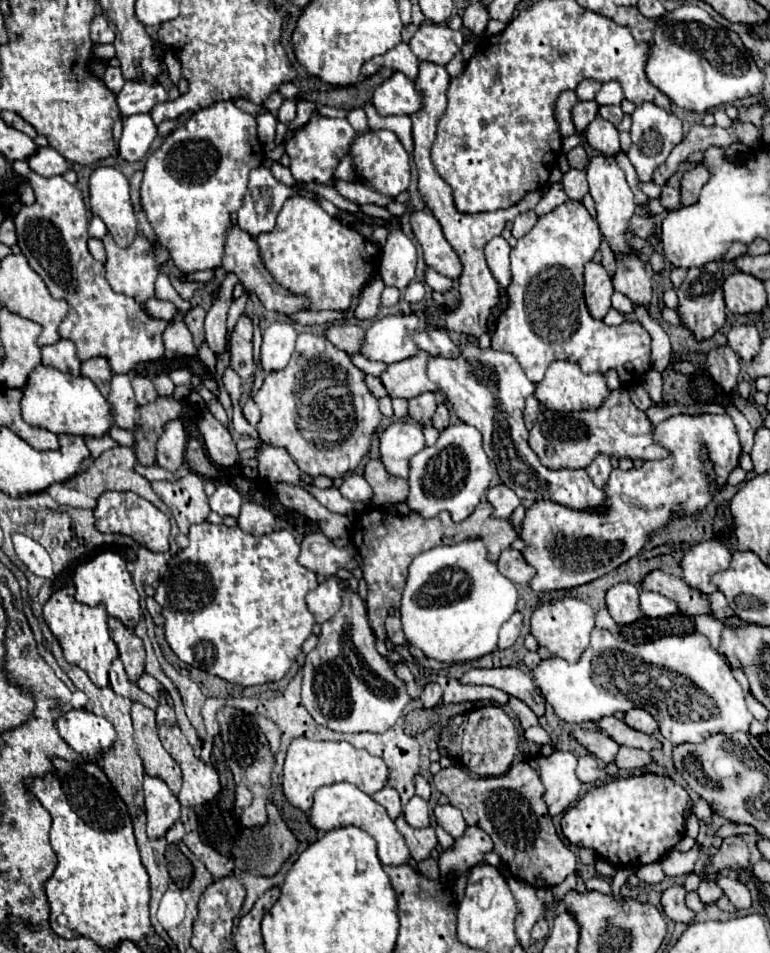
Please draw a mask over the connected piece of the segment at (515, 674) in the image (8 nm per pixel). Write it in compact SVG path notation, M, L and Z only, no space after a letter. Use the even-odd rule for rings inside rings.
M491 668L491 670L469 670L459 678L463 684L487 684L495 686L519 700L523 700L537 716L545 714L545 704L535 688L533 680L521 668Z

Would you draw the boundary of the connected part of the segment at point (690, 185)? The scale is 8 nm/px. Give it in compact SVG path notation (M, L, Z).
M695 166L693 170L685 172L681 178L681 204L683 206L695 204L699 198L699 192L707 180L709 180L709 172L703 166Z

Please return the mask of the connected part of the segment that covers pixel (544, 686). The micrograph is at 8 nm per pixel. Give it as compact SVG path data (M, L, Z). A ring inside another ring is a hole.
M593 628L591 646L579 662L569 664L561 658L549 658L531 674L543 698L565 722L597 722L615 712L643 708L657 720L663 738L673 746L703 742L713 734L747 732L753 720L725 656L713 650L709 640L699 632L631 644L613 636L609 630Z

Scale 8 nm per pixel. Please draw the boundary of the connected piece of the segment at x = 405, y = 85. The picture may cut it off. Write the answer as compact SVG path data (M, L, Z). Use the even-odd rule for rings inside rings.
M395 72L373 94L373 106L381 116L411 116L423 106L423 94L403 72Z

